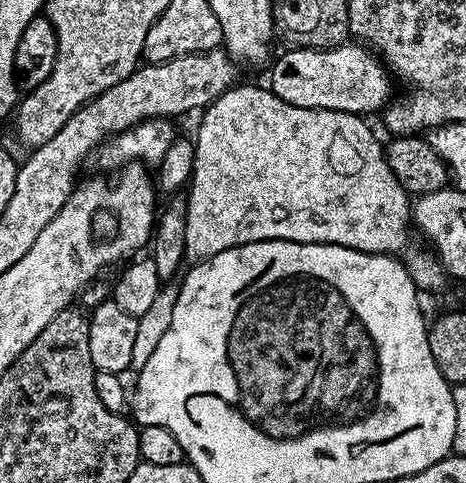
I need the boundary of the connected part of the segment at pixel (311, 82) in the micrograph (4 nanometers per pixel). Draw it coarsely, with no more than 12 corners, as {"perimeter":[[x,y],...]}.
{"perimeter":[[364,45],[286,49],[268,89],[312,110],[369,116],[390,101]]}

